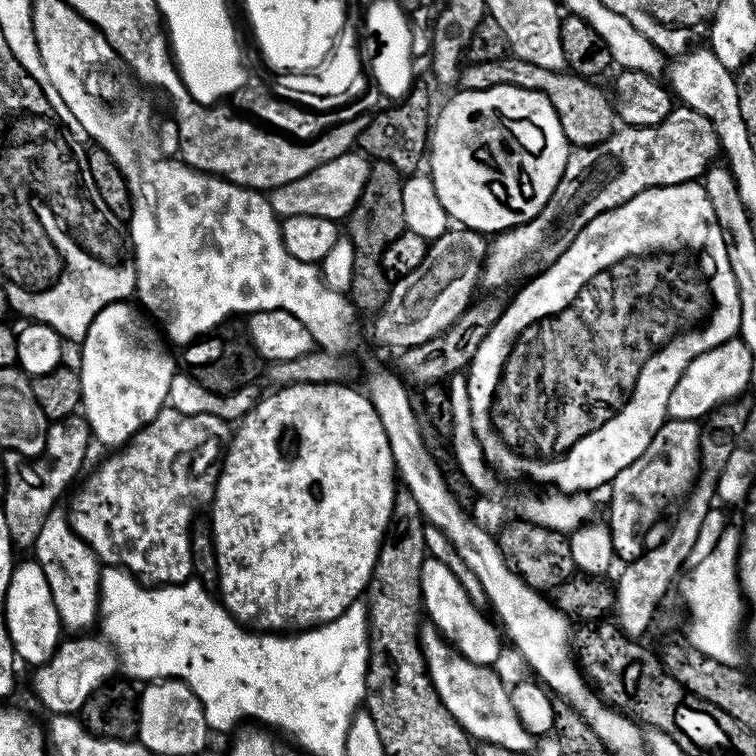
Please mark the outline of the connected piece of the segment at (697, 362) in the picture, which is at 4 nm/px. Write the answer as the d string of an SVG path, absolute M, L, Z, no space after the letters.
M740 338L727 340L717 348L703 352L701 356L695 356L680 373L678 382L670 394L667 415L673 420L699 421L700 416L707 417L715 413L721 406L745 395L744 391L752 380L752 367L754 361L751 352Z

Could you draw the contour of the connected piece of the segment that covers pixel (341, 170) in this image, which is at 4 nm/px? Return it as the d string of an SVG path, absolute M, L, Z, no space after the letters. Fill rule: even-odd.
M351 150L342 153L333 160L318 165L316 169L307 174L297 175L296 179L288 184L282 184L279 188L273 188L270 192L272 210L277 217L287 218L290 216L317 216L318 218L340 222L351 213L352 209L360 203L360 196L364 193L364 183L368 180L369 161L364 161L359 151Z

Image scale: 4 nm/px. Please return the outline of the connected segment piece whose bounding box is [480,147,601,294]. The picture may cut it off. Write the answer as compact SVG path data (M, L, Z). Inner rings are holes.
M577 148L571 149L568 154L567 164L564 167L563 178L556 187L554 194L550 196L547 206L541 210L539 215L518 228L508 229L506 232L497 233L489 243L488 254L485 257L485 266L481 269L481 287L485 288L485 293L494 294L498 288L504 287L513 276L516 268L523 262L526 256L530 256L536 251L545 240L548 230L554 222L563 214L568 206L568 200L571 198L576 184L584 174L584 169L592 167L600 160L601 149Z

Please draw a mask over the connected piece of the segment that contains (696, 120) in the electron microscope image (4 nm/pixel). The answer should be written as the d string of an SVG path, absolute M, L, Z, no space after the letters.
M687 106L675 107L662 123L648 128L621 127L602 148L614 156L620 156L622 168L579 208L570 222L571 233L580 232L594 218L625 204L648 188L695 181L699 177L696 175L700 172L700 166L707 167L712 162L710 160L719 157L722 152L720 140L708 117Z

